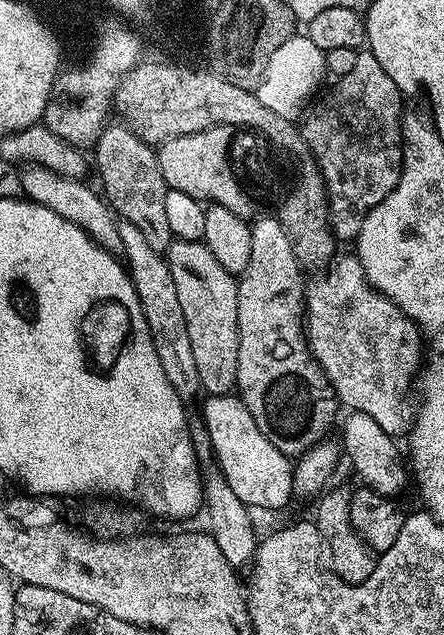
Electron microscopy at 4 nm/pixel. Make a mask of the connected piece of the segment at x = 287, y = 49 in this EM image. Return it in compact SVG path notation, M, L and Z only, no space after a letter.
M294 34L283 42L283 46L279 46L279 50L275 50L275 54L271 54L271 62L267 62L267 70L255 91L259 102L263 102L267 110L279 114L279 118L296 121L310 107L311 101L318 95L321 79L326 79L326 76L325 53L311 42L308 34Z

